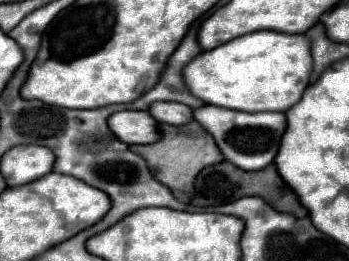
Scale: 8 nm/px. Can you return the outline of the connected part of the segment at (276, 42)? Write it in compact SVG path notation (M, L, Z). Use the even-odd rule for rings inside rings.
M256 31L202 51L182 69L190 95L206 105L234 111L288 111L302 97L310 81L310 41L303 34Z

